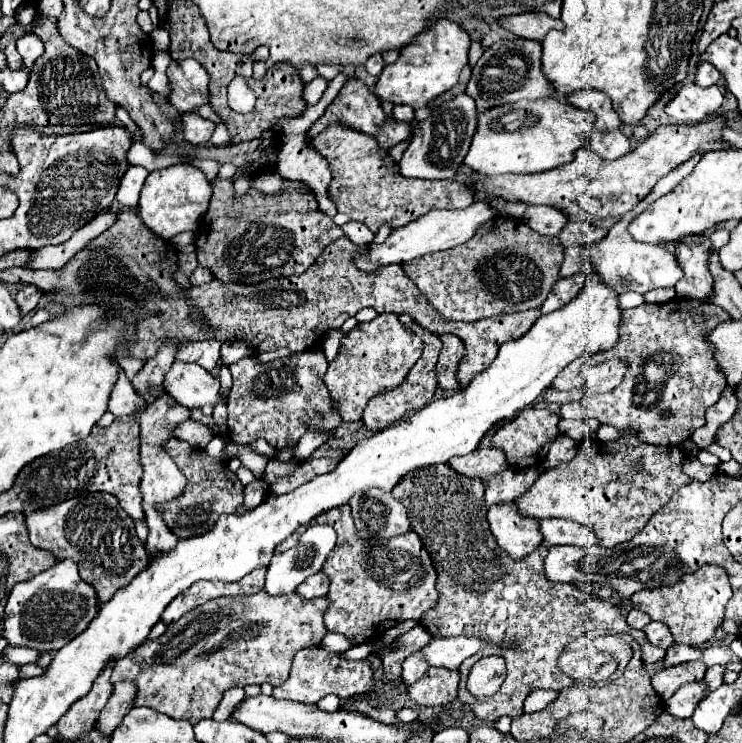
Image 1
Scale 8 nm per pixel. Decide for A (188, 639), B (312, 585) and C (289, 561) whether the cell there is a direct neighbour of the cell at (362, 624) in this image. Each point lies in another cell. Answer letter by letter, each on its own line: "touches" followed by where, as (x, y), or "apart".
A: touches (324, 613)
B: touches (329, 581)
C: touches (335, 540)

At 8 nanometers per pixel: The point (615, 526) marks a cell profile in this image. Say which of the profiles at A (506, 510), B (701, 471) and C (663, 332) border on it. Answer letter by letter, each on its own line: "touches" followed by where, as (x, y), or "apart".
A: touches (523, 514)
B: touches (683, 471)
C: touches (647, 442)

